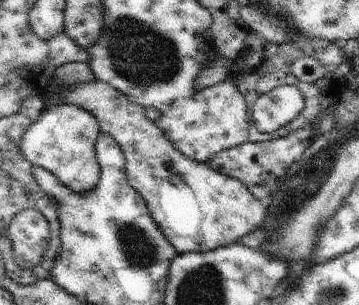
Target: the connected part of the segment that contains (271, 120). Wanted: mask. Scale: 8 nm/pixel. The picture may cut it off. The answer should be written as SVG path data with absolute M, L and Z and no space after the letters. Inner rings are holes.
M281 84L263 93L253 104L253 124L262 134L270 134L291 123L306 107L302 91L289 84Z

